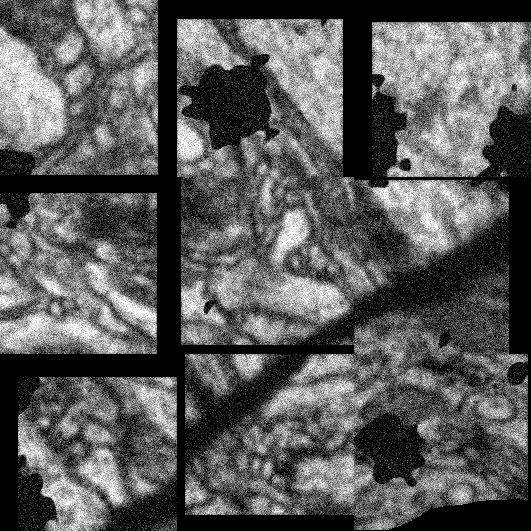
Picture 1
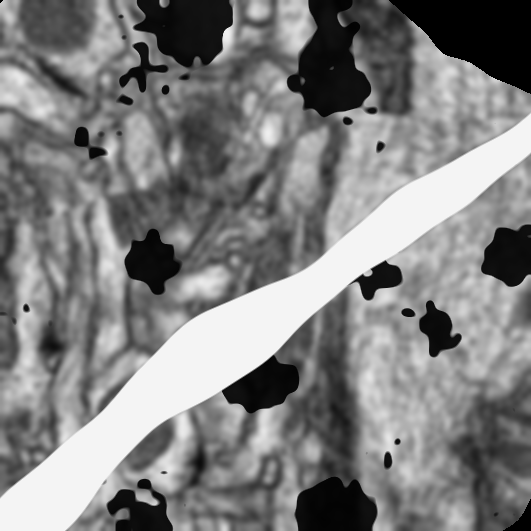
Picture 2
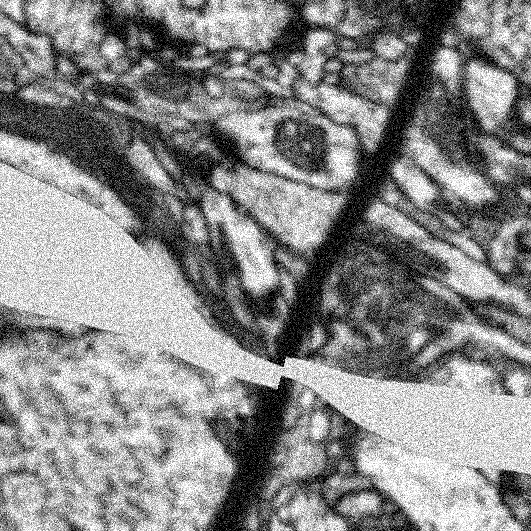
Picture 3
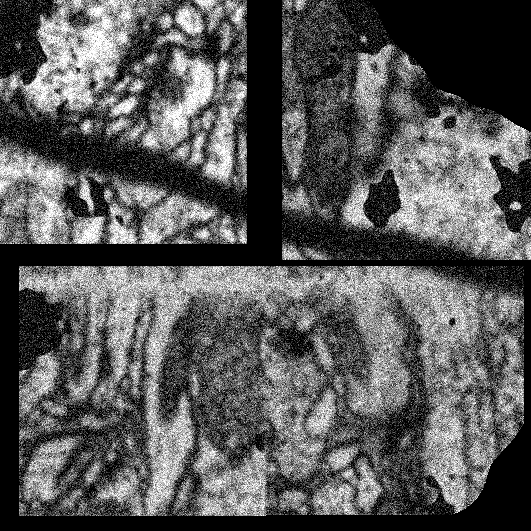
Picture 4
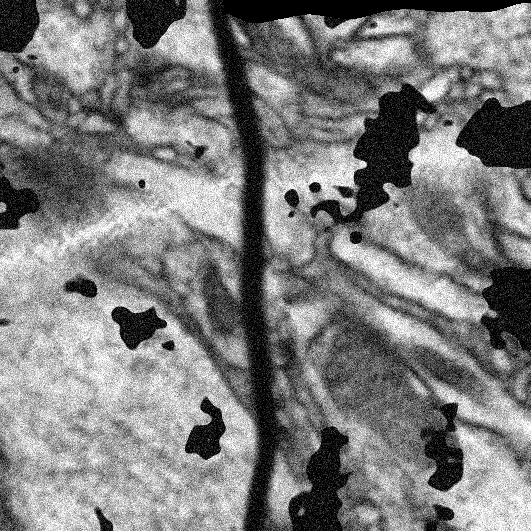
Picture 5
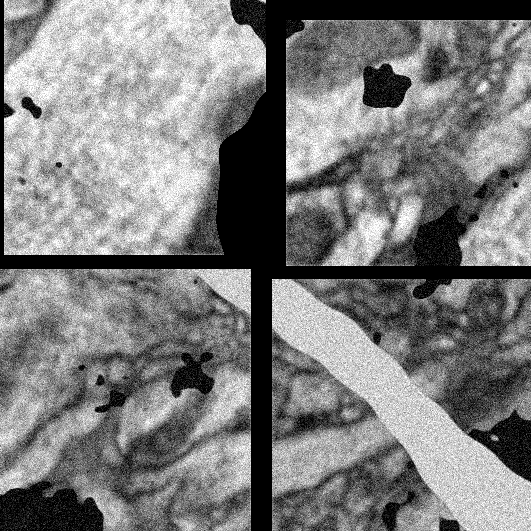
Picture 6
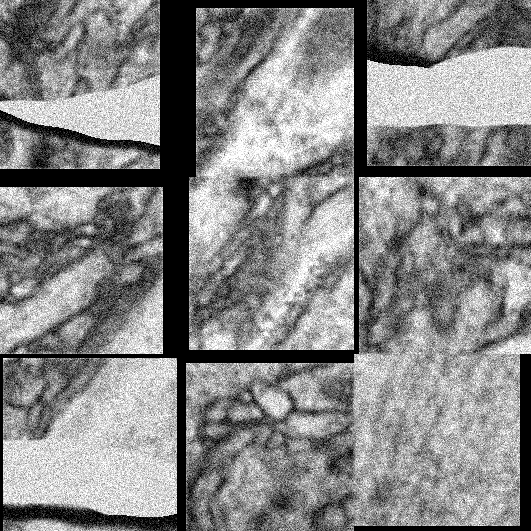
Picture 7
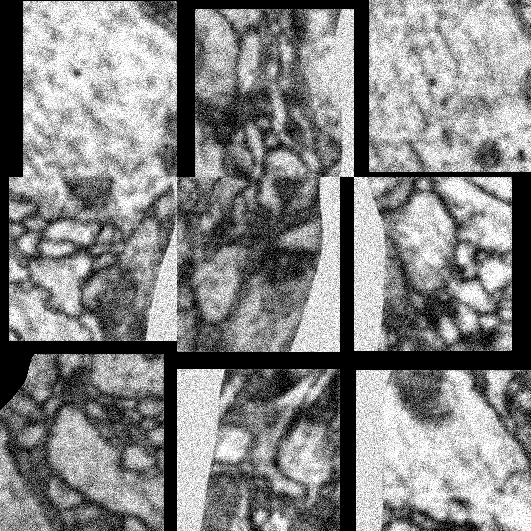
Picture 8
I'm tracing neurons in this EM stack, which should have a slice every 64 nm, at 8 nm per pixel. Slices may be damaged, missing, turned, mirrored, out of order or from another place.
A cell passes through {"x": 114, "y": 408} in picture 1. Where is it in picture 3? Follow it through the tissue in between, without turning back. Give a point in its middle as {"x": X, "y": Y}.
{"x": 505, "y": 166}

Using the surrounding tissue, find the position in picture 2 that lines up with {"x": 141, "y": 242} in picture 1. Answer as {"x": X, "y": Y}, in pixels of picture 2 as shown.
{"x": 200, "y": 171}

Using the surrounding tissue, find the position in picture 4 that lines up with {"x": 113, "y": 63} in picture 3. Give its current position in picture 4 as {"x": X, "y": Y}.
{"x": 196, "y": 20}

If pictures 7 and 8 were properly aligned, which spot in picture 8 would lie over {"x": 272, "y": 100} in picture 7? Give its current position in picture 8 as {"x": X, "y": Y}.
{"x": 500, "y": 471}

